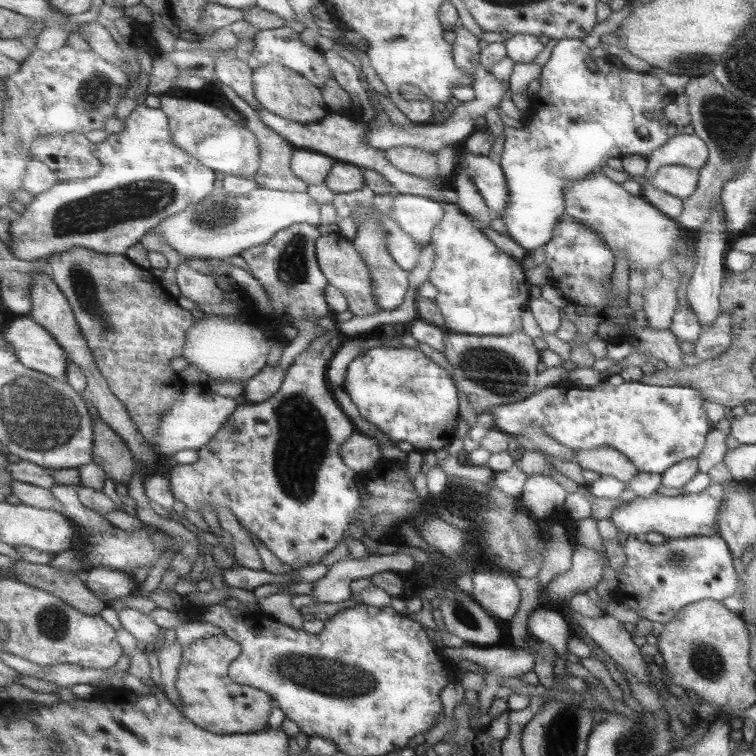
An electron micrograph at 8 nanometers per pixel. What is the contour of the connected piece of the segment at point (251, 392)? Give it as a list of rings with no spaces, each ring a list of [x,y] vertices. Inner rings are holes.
[[[265,366],[261,368],[261,372],[257,376],[249,378],[245,383],[245,402],[251,405],[261,405],[261,402],[266,402],[279,393],[286,373],[283,374],[280,366],[273,368],[273,366]]]

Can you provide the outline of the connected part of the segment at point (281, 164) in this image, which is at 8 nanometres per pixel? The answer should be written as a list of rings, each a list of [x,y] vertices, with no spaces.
[[[215,78],[216,84],[219,89],[225,95],[225,97],[232,103],[235,108],[241,108],[239,114],[243,114],[242,117],[246,119],[245,124],[252,130],[252,133],[257,137],[259,142],[259,148],[261,149],[261,168],[257,171],[256,181],[265,188],[271,190],[283,190],[283,191],[297,191],[307,192],[307,186],[309,183],[301,179],[299,175],[295,174],[293,167],[291,167],[291,160],[293,158],[293,152],[297,147],[285,138],[281,134],[277,134],[275,130],[269,128],[260,118],[257,110],[253,108],[245,99],[241,98],[239,94],[233,91],[229,86],[225,85],[218,78]]]

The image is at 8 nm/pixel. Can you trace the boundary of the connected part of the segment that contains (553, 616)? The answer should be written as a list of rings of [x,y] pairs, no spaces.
[[[532,609],[526,617],[528,637],[551,645],[557,653],[566,650],[567,639],[573,634],[568,618],[557,610]]]

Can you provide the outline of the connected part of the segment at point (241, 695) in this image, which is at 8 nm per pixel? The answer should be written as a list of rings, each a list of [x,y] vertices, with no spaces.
[[[225,635],[203,638],[185,646],[176,686],[183,702],[183,714],[215,734],[249,734],[269,728],[275,707],[272,694],[253,686],[239,685],[230,676],[232,662],[243,652],[243,645]]]

